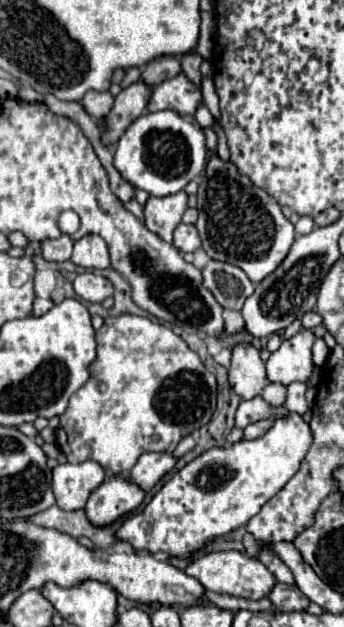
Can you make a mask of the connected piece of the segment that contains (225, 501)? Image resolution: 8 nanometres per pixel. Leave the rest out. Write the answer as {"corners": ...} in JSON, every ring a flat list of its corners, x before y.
{"corners":[[290,414,286,418,278,418,262,438,252,442,240,440,230,448,212,448,178,470,142,512,128,516,116,530,116,538,128,542,134,550,146,550,150,554,166,552,172,558,190,558,212,540,246,526,246,522,250,522,250,518,254,518,254,514,258,514,258,510,262,510,262,506,298,472,310,444,310,426,302,420,302,416]]}

